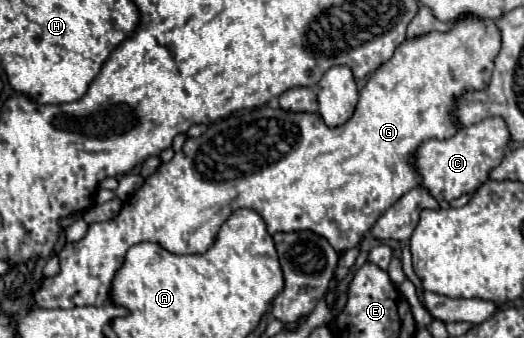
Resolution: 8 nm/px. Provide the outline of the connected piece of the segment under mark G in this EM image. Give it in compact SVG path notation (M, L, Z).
M465 16L453 24L447 34L431 32L405 40L395 50L393 58L369 78L359 94L355 114L343 126L327 128L319 114L285 112L279 108L277 98L261 108L241 110L209 124L207 132L199 138L189 138L171 162L161 164L133 198L123 204L113 220L91 224L79 242L67 242L61 248L59 274L41 280L29 308L73 308L79 298L87 298L87 306L103 306L111 300L111 282L133 244L155 242L171 254L203 254L203 250L215 242L223 218L239 208L259 212L267 222L269 234L311 230L327 238L337 252L355 248L375 220L407 190L419 184L419 176L411 162L413 150L425 140L443 140L457 132L451 116L453 102L465 90L481 90L489 84L493 58L499 48L501 36L493 20Z

